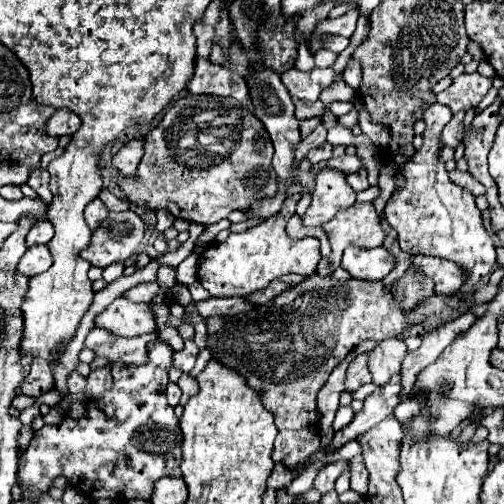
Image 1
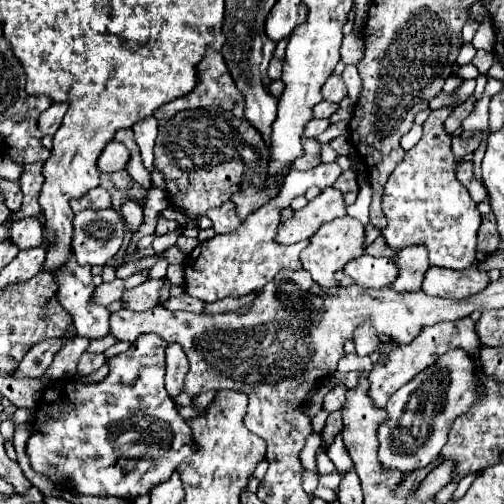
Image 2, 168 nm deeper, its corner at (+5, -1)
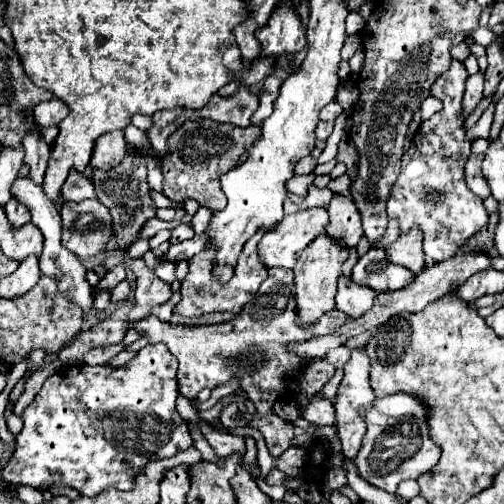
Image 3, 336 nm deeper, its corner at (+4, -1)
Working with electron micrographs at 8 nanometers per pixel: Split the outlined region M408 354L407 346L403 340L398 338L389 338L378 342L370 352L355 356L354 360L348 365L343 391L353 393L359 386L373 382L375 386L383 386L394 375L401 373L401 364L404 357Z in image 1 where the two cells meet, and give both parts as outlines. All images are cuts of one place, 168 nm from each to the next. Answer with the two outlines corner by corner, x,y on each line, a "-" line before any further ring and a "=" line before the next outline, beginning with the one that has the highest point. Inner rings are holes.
389,338
378,342
370,352
367,352
367,363
375,386
383,386
394,375
401,373
401,364
408,354
403,340
=
367,353
355,356
348,365
343,391
353,393
359,386
372,382
370,370
367,363

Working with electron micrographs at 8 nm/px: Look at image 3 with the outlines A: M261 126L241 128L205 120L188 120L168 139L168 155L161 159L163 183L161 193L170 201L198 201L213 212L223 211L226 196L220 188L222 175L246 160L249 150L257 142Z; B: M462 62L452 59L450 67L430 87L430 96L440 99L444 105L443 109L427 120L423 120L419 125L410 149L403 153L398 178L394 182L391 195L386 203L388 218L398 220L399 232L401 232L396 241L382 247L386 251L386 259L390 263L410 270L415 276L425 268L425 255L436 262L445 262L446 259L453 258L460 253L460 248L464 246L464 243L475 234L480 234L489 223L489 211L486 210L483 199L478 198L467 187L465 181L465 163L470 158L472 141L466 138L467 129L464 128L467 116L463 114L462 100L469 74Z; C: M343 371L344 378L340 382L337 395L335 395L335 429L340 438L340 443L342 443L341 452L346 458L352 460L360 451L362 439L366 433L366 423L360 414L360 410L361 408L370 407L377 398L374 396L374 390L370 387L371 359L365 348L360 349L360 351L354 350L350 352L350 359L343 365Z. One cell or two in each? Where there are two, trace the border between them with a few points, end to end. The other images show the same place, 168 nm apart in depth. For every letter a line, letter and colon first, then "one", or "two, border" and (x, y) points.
A: one
B: two, border (401, 234), (405, 233), (412, 226), (417, 227), (422, 233), (422, 249), (425, 254)
C: one

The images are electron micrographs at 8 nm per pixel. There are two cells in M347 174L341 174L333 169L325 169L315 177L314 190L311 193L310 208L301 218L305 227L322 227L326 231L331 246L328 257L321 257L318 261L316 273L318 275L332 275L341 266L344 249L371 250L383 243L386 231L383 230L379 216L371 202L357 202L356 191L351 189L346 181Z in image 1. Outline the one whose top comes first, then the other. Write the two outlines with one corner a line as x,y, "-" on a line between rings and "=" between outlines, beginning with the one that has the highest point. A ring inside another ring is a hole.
333,169
322,170
315,176
315,186
311,193
312,203
301,218
303,226
322,227
338,212
357,202
357,192
351,189
346,176
347,174
=
355,202
353,206
338,212
334,218
322,225
331,246
331,253
328,257
319,259
316,269
318,275
332,275
341,266
344,249
371,250
383,243
383,240
386,239
386,231
383,230
379,216
374,208
371,202

